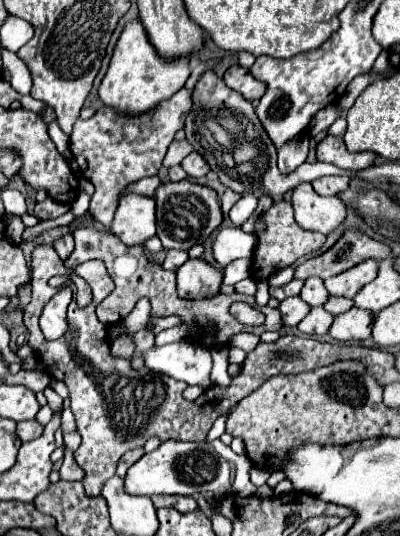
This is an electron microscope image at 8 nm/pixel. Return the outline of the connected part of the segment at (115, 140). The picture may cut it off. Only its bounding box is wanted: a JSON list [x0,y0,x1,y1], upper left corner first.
[70,87,192,229]

